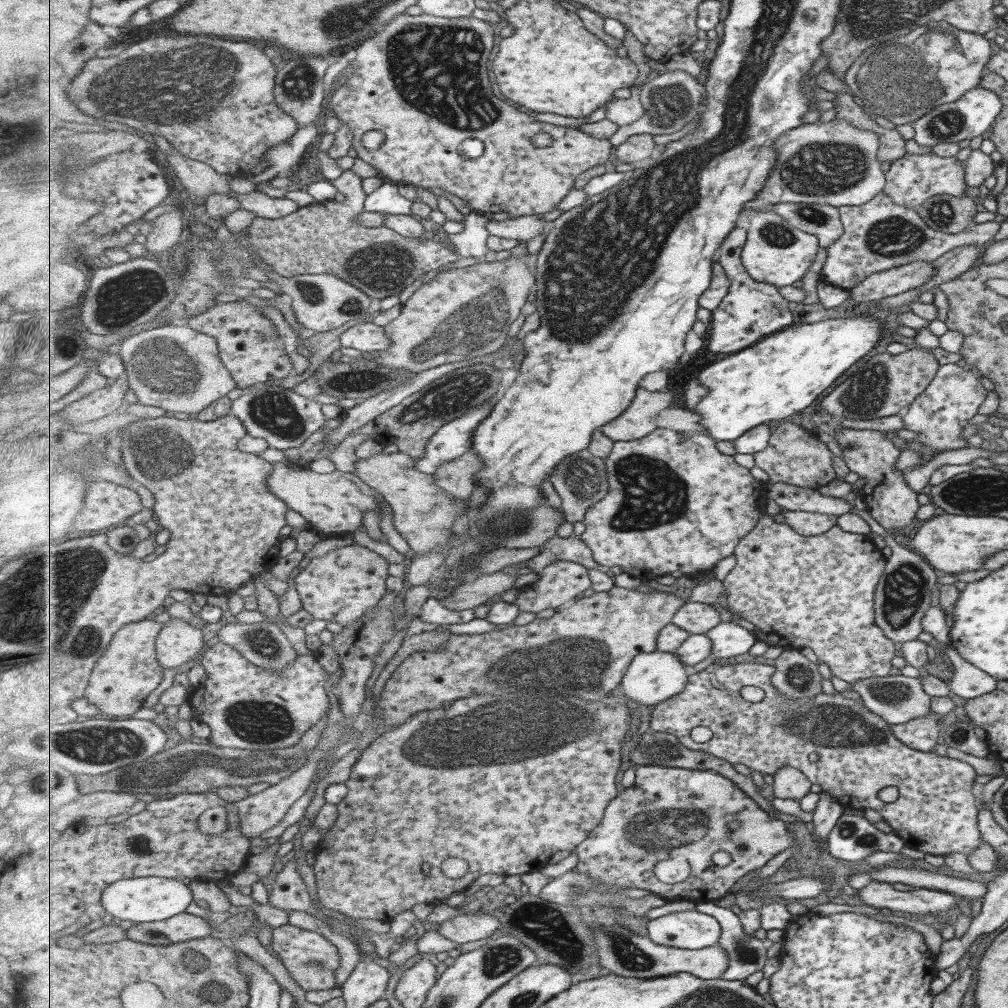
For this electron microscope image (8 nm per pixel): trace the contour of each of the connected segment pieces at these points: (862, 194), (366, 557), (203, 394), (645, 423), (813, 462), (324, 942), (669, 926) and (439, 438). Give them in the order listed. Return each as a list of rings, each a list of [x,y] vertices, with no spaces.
[[[834,119],[830,122],[805,124],[776,142],[779,157],[770,178],[758,200],[767,200],[772,205],[781,203],[828,204],[829,206],[856,207],[867,204],[880,195],[885,187],[885,174],[877,159],[880,150],[880,137],[872,131],[864,131],[848,123],[847,120]]]
[[[352,544],[338,549],[326,557],[312,560],[297,576],[297,590],[303,601],[303,609],[310,612],[317,620],[338,623],[344,628],[366,617],[370,608],[378,607],[380,600],[388,592],[390,576],[403,579],[409,572],[412,555],[402,563],[390,563],[384,556]]]
[[[170,323],[127,336],[116,349],[124,363],[131,366],[128,372],[130,389],[136,394],[138,402],[144,405],[160,407],[170,414],[197,415],[210,408],[220,399],[225,399],[232,390],[239,388],[228,367],[220,356],[217,339],[206,333],[199,332],[188,323]]]
[[[639,387],[631,407],[618,419],[601,428],[610,438],[622,442],[646,438],[659,429],[658,417],[672,407],[674,395],[670,392],[652,392]]]
[[[784,422],[773,433],[766,450],[757,452],[756,464],[769,474],[770,482],[785,482],[786,484],[819,489],[834,482],[834,455],[828,446],[814,438],[814,434],[802,425]]]
[[[282,925],[273,930],[272,947],[282,958],[283,963],[293,978],[305,991],[330,990],[336,988],[336,970],[340,968],[340,948],[320,932],[299,928],[293,925]]]
[[[696,910],[670,913],[648,926],[658,944],[676,948],[700,950],[719,944],[723,938],[718,918]]]
[[[490,399],[479,407],[472,408],[470,412],[452,418],[431,438],[425,458],[416,458],[419,471],[435,475],[441,464],[452,462],[472,452],[475,446],[475,432],[490,418],[496,407],[497,403]]]

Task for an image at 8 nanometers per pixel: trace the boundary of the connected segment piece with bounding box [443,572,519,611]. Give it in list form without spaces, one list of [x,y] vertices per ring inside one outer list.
[[[496,572],[483,575],[480,579],[458,588],[456,592],[443,597],[443,604],[452,611],[466,611],[492,603],[494,598],[514,588],[516,575],[508,572]]]

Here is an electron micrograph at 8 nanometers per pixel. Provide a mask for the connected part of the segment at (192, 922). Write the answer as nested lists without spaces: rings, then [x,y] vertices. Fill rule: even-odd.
[[[183,912],[165,921],[136,923],[128,930],[127,936],[146,944],[171,945],[206,938],[212,928],[207,918]]]

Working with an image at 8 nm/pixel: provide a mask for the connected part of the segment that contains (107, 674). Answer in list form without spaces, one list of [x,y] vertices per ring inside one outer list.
[[[149,618],[128,624],[118,632],[105,655],[100,658],[91,676],[92,684],[87,699],[102,710],[102,716],[112,718],[132,717],[144,707],[150,696],[162,686],[168,677],[157,653],[158,635],[166,630],[166,624]]]

